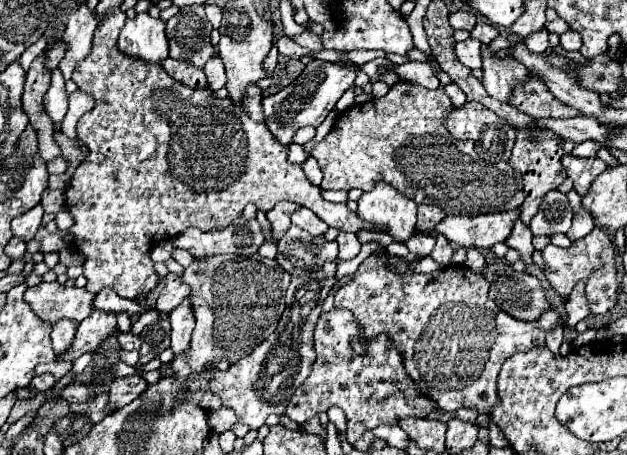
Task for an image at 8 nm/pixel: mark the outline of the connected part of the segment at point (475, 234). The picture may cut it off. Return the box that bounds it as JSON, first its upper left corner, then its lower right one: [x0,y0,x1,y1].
[431,210,517,248]

